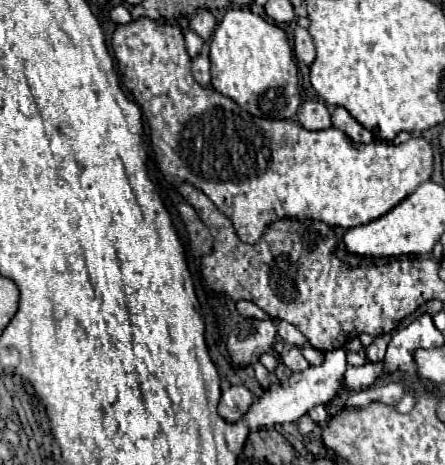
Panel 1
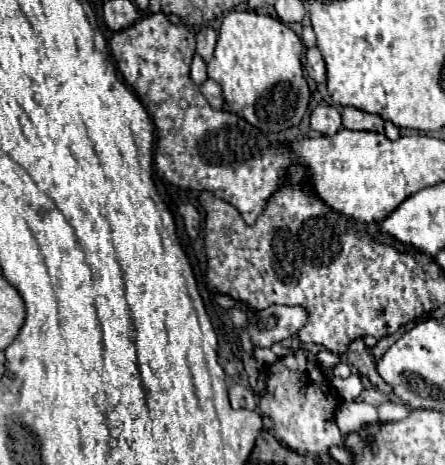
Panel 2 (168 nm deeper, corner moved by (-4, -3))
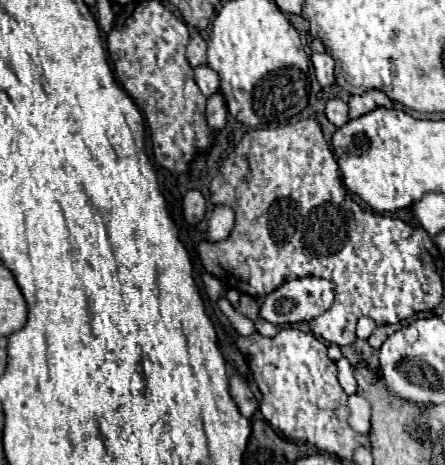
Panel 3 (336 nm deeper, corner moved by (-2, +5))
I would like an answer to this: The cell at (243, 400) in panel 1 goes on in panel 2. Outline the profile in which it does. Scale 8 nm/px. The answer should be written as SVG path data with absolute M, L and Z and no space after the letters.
M235 384L229 388L229 400L231 400L233 408L247 408L247 410L257 408L253 390L249 390L247 386L241 386L241 384Z

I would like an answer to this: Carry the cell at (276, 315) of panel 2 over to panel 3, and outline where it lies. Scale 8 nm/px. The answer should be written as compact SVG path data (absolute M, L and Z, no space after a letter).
M297 278L271 292L259 316L275 326L309 322L333 304L333 284L321 278Z

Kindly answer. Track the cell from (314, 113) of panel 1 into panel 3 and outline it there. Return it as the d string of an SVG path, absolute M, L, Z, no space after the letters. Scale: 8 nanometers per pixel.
M333 98L333 100L329 100L329 102L325 104L325 116L327 116L327 120L333 122L337 128L343 126L343 124L349 120L347 112L349 112L349 106L347 106L343 100L339 100L339 98Z

